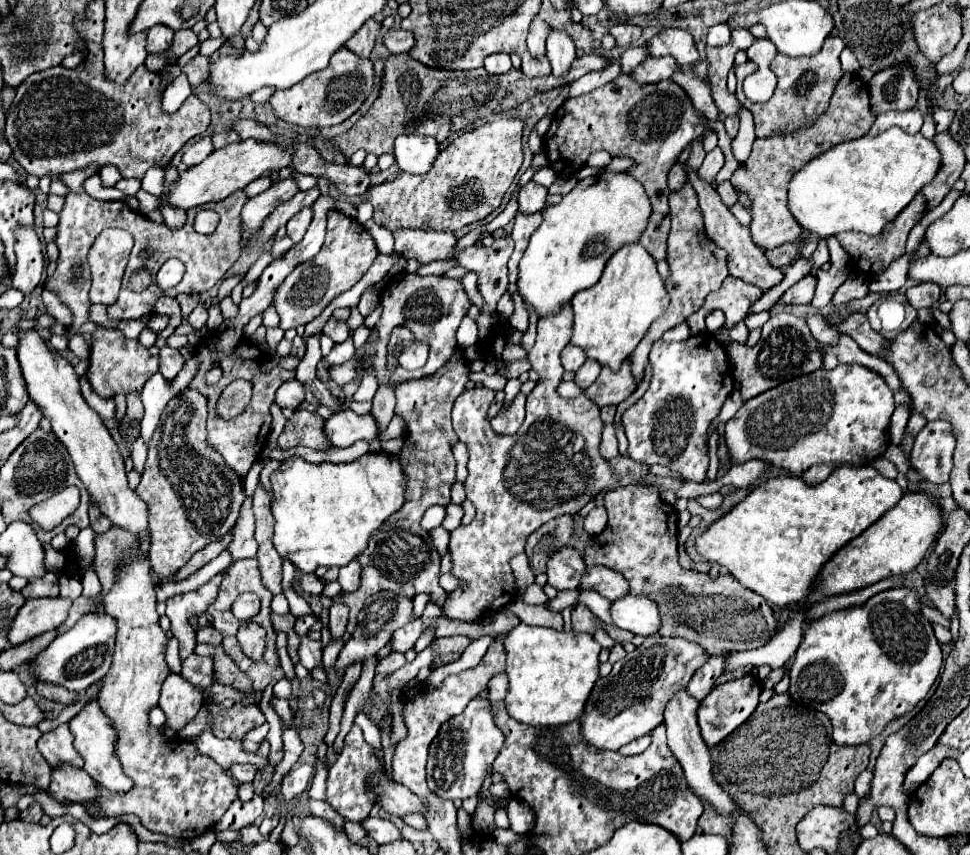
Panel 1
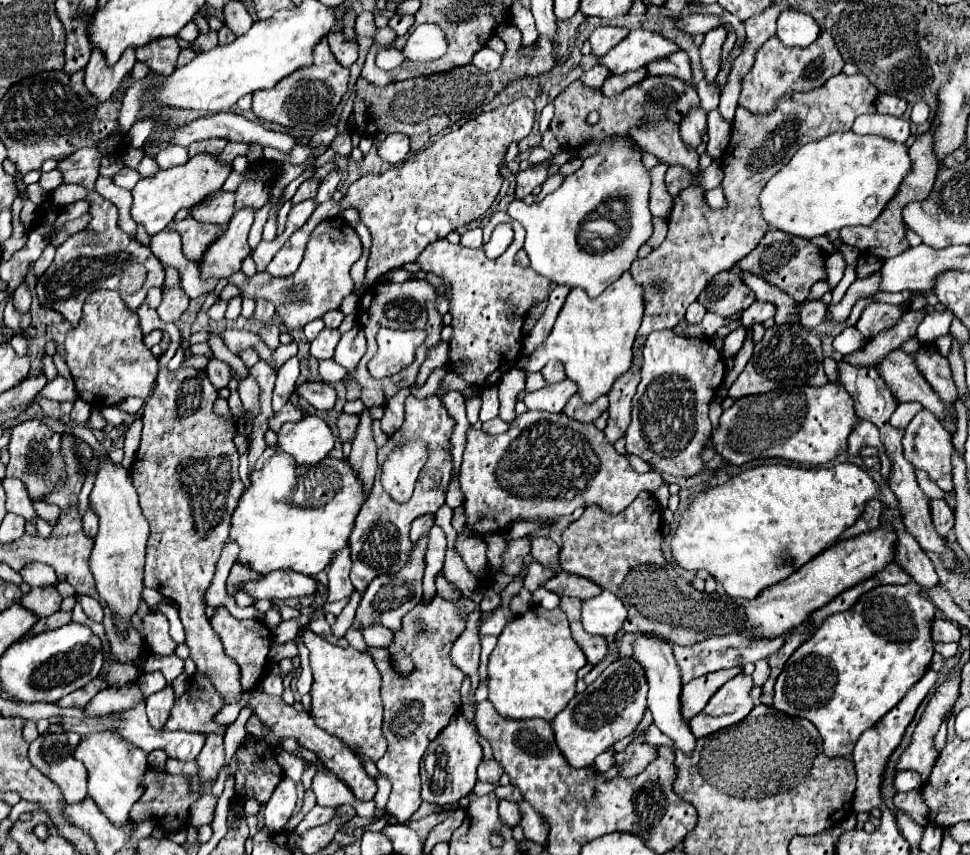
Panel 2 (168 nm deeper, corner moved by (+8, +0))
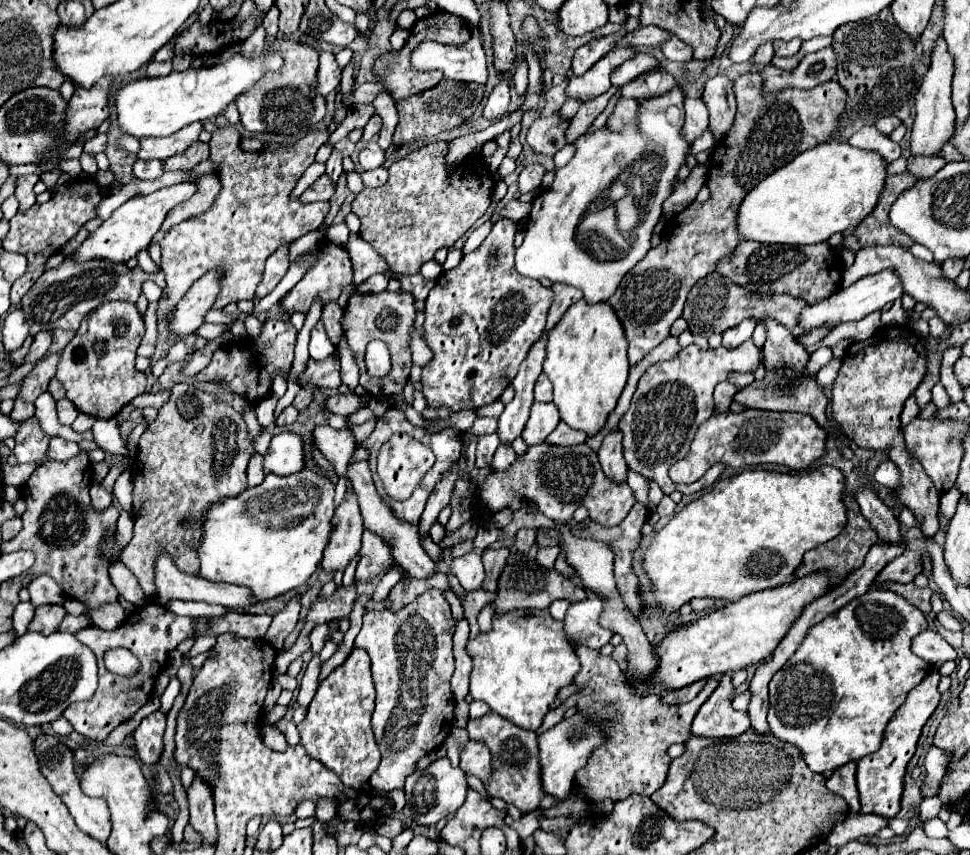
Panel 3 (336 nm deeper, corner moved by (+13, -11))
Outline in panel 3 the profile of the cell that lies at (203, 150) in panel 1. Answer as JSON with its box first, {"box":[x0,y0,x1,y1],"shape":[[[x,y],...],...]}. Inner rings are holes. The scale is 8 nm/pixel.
{"box":[133,160,163,180],"shape":[[[137,160],[133,164],[133,174],[139,180],[157,180],[163,174],[163,162],[161,160]]]}

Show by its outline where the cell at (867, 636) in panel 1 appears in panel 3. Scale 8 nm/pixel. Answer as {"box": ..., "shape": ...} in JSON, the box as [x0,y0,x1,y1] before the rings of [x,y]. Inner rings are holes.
{"box":[769,588,931,774],"shape":[[[871,588],[851,600],[839,612],[815,624],[799,650],[769,682],[769,728],[783,740],[801,748],[807,766],[819,774],[831,774],[847,762],[855,762],[881,746],[883,730],[931,666],[911,652],[911,640],[927,630],[925,614],[891,590]]]}

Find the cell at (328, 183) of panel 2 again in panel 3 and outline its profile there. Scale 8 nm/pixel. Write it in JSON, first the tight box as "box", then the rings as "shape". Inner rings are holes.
{"box":[327,150,343,184],"shape":[[[333,150],[333,154],[327,160],[327,176],[333,180],[333,184],[339,180],[339,176],[343,174],[343,166],[341,166],[341,154],[337,150]]]}

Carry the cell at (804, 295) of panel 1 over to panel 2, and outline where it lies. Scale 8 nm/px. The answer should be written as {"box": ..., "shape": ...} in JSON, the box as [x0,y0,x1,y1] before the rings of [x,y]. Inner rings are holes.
{"box":[740,301,772,327],"shape":[[[754,301],[748,309],[742,311],[740,323],[744,327],[752,327],[754,323],[764,323],[766,319],[772,319],[772,305],[764,305],[760,301]]]}

